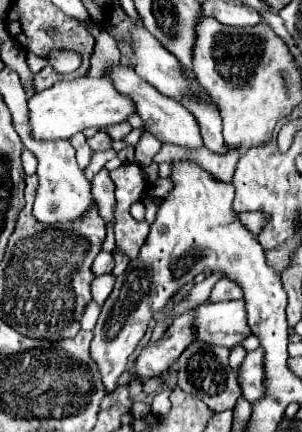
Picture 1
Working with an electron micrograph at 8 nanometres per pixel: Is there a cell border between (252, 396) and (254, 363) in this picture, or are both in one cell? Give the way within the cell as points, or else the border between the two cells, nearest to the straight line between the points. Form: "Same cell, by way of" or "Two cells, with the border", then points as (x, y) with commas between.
Same cell, by way of (247, 388)

